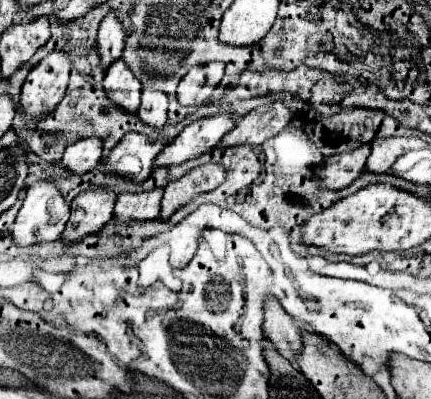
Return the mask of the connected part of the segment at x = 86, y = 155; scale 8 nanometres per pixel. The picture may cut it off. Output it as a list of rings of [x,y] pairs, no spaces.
[[[85,137],[79,143],[71,143],[63,153],[63,165],[73,173],[87,173],[95,169],[101,159],[103,141],[99,137]]]

